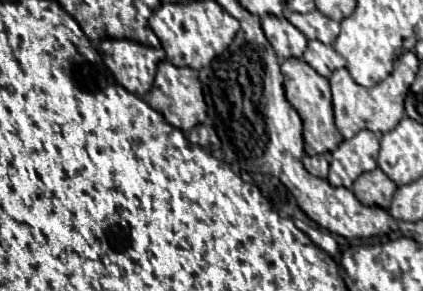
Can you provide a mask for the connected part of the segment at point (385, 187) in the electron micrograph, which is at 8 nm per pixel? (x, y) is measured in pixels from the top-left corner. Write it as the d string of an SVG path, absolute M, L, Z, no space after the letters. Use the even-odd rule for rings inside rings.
M379 168L373 172L361 174L353 184L353 194L365 206L379 206L383 210L389 208L395 190L397 190L397 184Z

